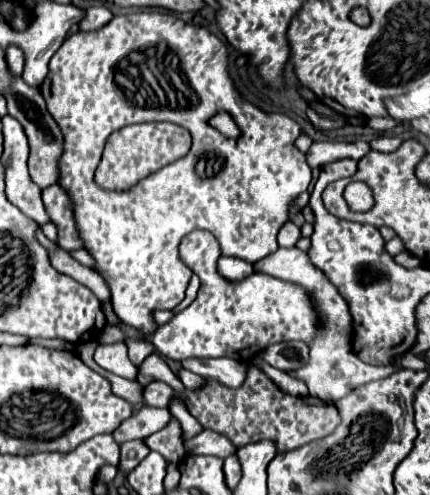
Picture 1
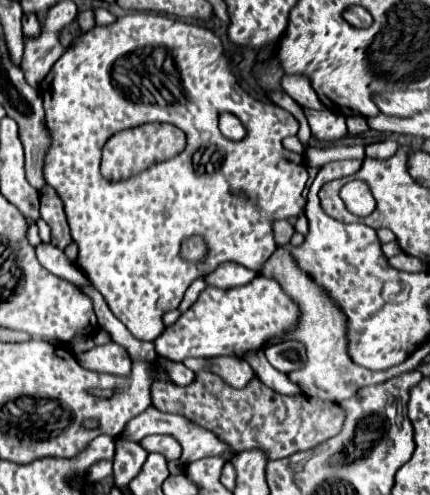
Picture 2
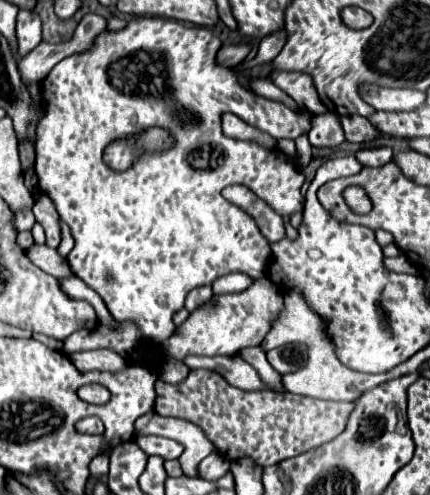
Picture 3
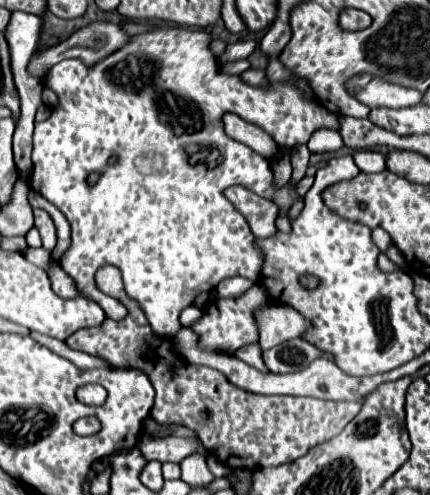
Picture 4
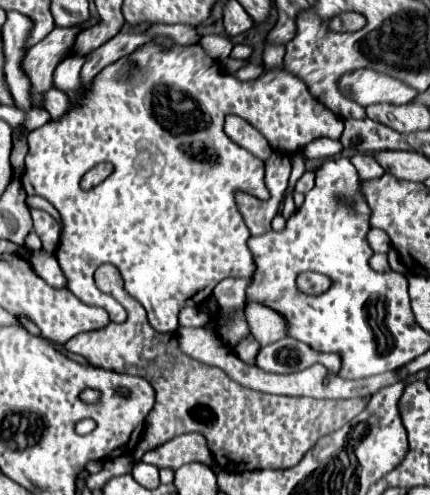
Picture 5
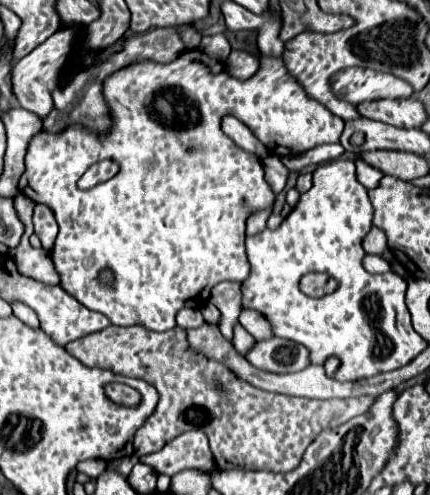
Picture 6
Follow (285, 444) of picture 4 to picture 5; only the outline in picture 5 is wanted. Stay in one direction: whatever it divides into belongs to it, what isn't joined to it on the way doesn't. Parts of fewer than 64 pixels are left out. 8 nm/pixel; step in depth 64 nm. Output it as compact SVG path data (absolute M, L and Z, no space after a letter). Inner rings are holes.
M102 264L96 270L94 280L104 294L116 298L126 308L128 318L122 324L110 322L100 330L80 332L70 338L64 348L84 356L92 366L138 374L146 378L156 390L156 404L146 418L146 428L134 450L136 458L178 434L200 432L208 440L214 462L222 470L246 472L262 468L290 468L298 464L322 436L342 428L366 406L366 402L360 398L316 400L272 396L248 390L230 380L220 368L184 356L176 344L176 334L156 332L148 324L142 304L124 290L122 276L116 266Z

